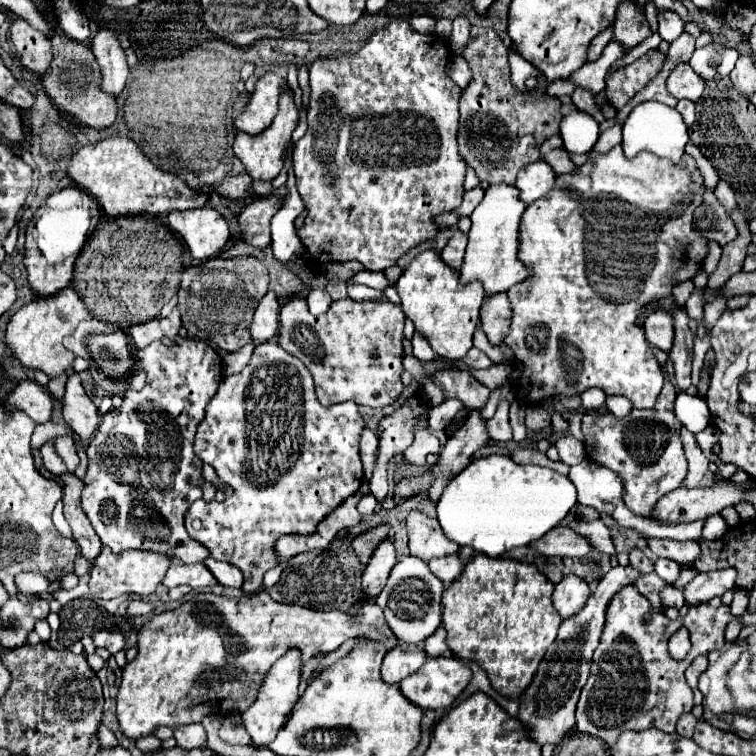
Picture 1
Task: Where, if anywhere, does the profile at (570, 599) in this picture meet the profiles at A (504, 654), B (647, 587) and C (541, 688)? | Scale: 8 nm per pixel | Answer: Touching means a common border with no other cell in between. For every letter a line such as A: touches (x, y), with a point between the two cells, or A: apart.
A: touches (552, 604)
B: apart
C: touches (580, 609)

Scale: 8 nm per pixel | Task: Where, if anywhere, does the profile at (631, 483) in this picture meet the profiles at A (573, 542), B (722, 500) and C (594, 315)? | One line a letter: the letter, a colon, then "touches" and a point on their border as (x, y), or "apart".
A: apart
B: touches (661, 497)
C: touches (655, 399)

